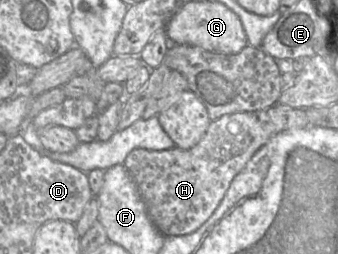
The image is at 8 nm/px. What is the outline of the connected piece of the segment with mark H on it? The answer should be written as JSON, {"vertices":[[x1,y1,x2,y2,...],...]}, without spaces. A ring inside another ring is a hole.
{"vertices":[[276,103,263,110,228,114,211,121,202,139,191,149,134,149,123,165,134,180,157,229,166,237,187,235,212,216,234,178,273,136,309,127,306,109]]}

